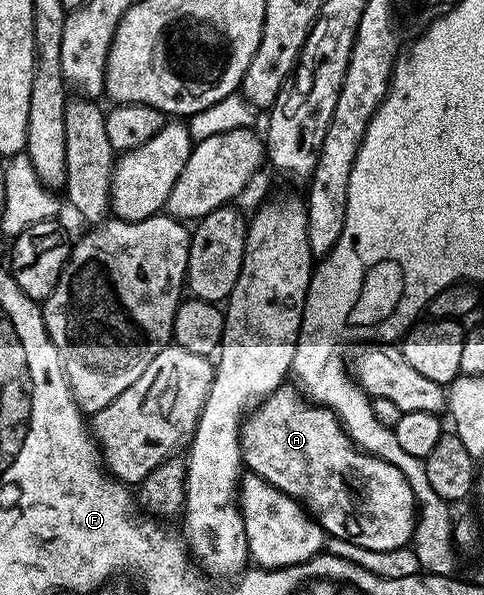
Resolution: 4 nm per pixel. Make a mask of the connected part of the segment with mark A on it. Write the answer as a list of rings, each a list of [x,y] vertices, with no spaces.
[[[281,386],[271,392],[253,412],[244,417],[244,423],[240,425],[240,449],[245,469],[300,501],[307,508],[308,515],[320,521],[328,536],[366,546],[366,550],[389,552],[409,547],[416,529],[418,505],[402,470],[356,447],[328,408],[306,402],[295,387],[288,387]]]

